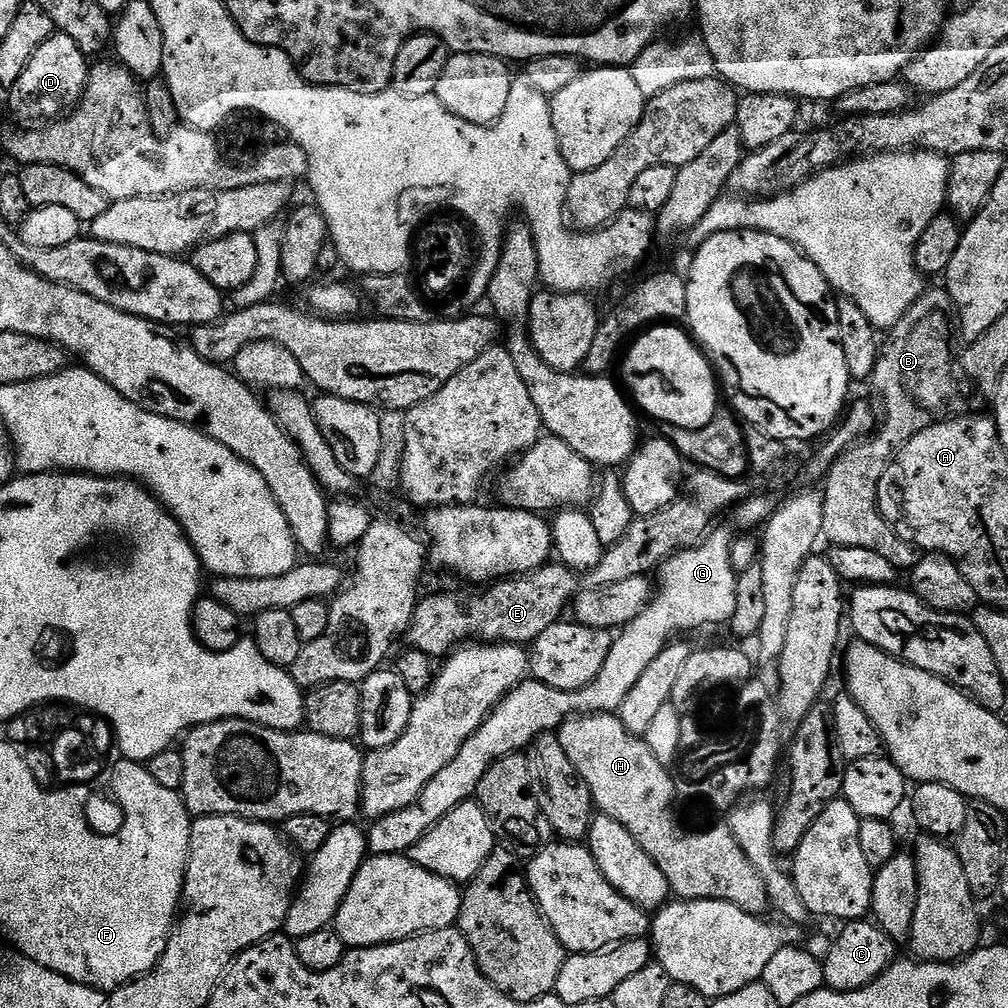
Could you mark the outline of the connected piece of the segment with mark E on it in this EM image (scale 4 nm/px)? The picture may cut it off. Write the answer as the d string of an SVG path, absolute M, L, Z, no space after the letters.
M549 562L537 572L517 575L515 578L504 578L493 583L481 596L428 596L417 603L412 621L406 633L407 643L413 648L422 650L433 658L444 658L456 651L457 648L469 642L486 644L519 644L531 646L550 625L557 623L560 616L581 591L581 577L573 568L567 568L559 562Z

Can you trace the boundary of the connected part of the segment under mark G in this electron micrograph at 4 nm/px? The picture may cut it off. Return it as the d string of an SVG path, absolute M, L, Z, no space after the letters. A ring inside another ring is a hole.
M713 527L712 531L696 547L688 548L684 552L675 552L665 564L660 565L658 569L660 584L658 580L658 587L655 589L652 600L646 606L646 610L642 610L642 614L638 618L634 618L634 622L619 629L618 635L610 646L610 654L606 654L606 662L595 682L587 684L582 690L567 692L566 690L554 690L554 686L546 686L542 682L528 678L514 690L510 690L492 709L492 713L482 722L482 726L478 726L478 730L474 734L470 734L470 738L466 738L466 742L462 742L462 750L458 750L458 754L454 754L451 762L442 766L442 770L438 770L438 774L434 774L434 778L430 778L430 782L426 782L418 799L410 806L406 806L394 814L379 816L367 825L369 853L373 856L402 856L411 853L413 846L429 830L438 826L438 822L442 822L442 818L446 818L446 814L450 814L450 810L473 799L478 782L482 782L486 770L490 770L490 766L494 766L496 760L515 752L524 752L529 744L536 741L536 737L544 732L556 732L563 726L564 721L571 717L586 716L593 712L619 713L626 694L630 694L630 689L638 683L638 678L642 678L646 666L650 666L650 662L654 662L654 658L658 658L658 654L662 654L662 650L668 647L673 638L679 637L676 636L679 632L692 632L695 628L706 627L707 624L727 625L734 614L734 598L736 597L736 581L733 579L734 573L730 562L734 532L720 527Z

